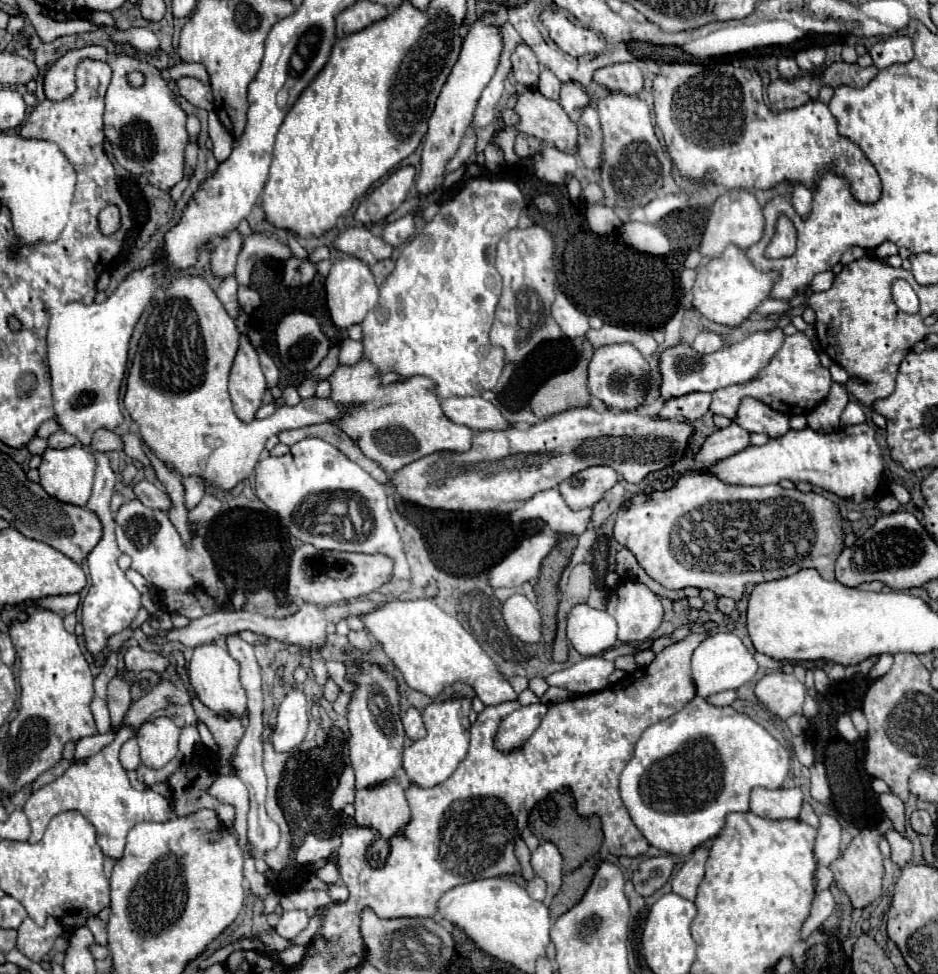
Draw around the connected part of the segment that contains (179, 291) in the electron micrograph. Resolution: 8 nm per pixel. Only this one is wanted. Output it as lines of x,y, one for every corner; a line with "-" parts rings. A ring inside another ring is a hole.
193,275
179,277
173,283
169,283
165,295
169,299
159,299
161,305
155,305
147,321
145,333
139,341
139,349
133,357
127,377
125,409
131,413
133,421
139,423
141,437
151,447
151,451
161,461
171,463
181,475
197,473
211,485
217,485
221,489
233,489
241,479
245,479
253,471
269,435
277,435
281,431
305,425
335,421
341,417
343,409
331,399
309,397
295,407
279,407
267,419
255,419
251,423
241,421
233,411
231,397
227,391
227,375
239,347
239,333
227,309
217,299
215,291
201,277

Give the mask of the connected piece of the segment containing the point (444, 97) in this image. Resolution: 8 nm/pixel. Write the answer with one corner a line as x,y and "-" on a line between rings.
485,11
471,27
469,33
463,41
463,49
459,55
459,61
455,63
451,75
447,77
447,83
443,85
443,91
437,99
435,111
429,119
429,131
425,135
423,141
423,155
421,155
421,173
415,181
417,191
427,195
431,191
435,191
435,187
439,187
443,183
443,171
445,171
445,163
455,155
467,127
473,121
473,113
477,107
477,101
485,89
485,85
491,81
491,77
497,71
499,65
499,57
503,51
503,35
501,35
501,27
497,21
499,13
497,11

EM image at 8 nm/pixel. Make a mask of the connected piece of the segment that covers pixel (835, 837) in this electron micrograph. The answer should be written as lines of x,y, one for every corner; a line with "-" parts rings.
823,815
821,817
821,825
817,829
817,841
815,841
815,849
821,853
815,853
815,859
819,865
829,865
833,863
839,853
839,837
841,837
841,827
835,819

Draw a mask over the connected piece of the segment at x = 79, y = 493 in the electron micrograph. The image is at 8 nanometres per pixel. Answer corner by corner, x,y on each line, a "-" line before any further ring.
79,445
69,447
69,449
47,449
43,453
43,461
39,465
39,477
41,477
39,483
51,497
55,497
63,503
85,507
87,499
91,495
93,473
95,473
95,457
89,449
79,447

